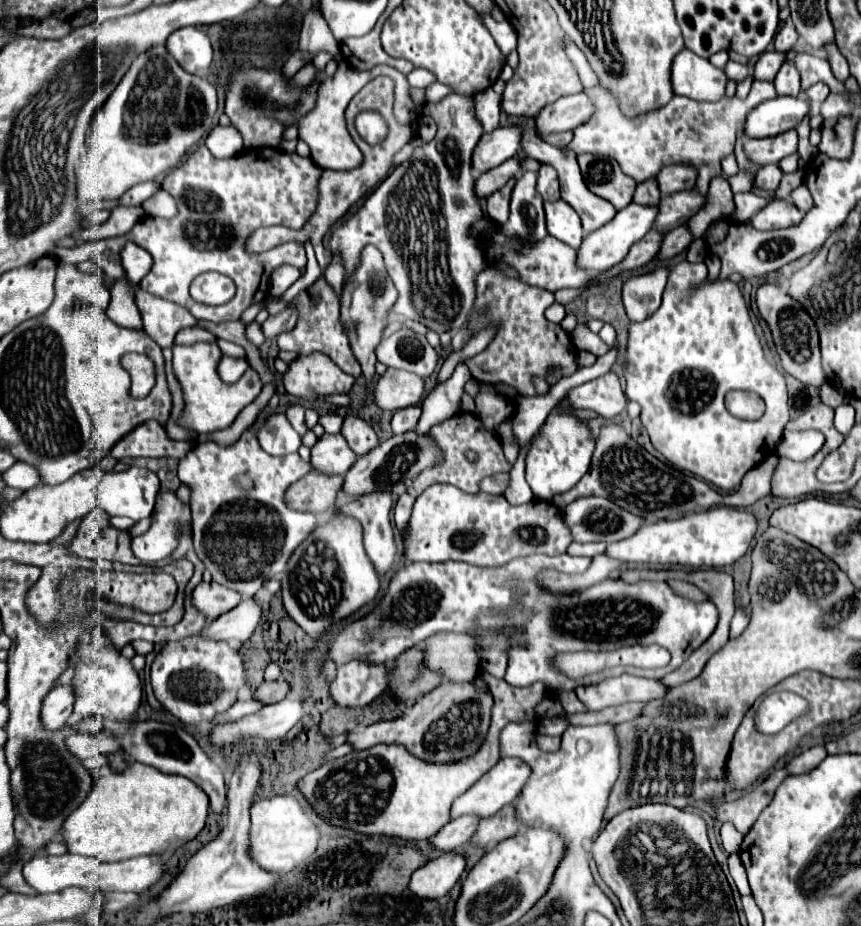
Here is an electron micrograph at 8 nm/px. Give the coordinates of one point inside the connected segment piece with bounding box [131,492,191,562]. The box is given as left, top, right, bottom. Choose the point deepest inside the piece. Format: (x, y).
(171, 516)

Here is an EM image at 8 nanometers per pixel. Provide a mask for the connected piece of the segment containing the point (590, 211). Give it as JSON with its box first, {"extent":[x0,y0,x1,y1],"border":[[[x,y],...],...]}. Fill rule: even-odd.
{"extent":[521,124,617,234],"border":[[[531,124],[525,128],[525,136],[523,136],[521,150],[523,150],[527,156],[531,156],[531,158],[539,160],[541,164],[551,164],[551,166],[557,170],[557,174],[559,174],[559,182],[561,182],[561,198],[563,198],[567,204],[571,204],[571,206],[579,212],[585,234],[591,234],[593,230],[601,228],[603,224],[607,224],[607,222],[609,222],[609,220],[617,214],[617,210],[615,210],[615,208],[613,208],[607,200],[603,200],[603,198],[599,198],[599,196],[595,196],[595,194],[591,194],[591,192],[589,192],[589,188],[587,188],[587,186],[585,186],[585,182],[583,182],[581,172],[579,172],[577,156],[575,156],[571,150],[555,148],[555,146],[547,144],[547,142],[539,140],[539,138],[537,138],[537,134],[535,134],[535,128],[531,128]]]}

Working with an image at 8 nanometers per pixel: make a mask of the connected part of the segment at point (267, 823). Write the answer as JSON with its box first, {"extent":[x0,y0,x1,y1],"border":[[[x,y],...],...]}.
{"extent":[251,796,321,872],"border":[[[273,796],[251,806],[251,856],[269,872],[291,872],[315,854],[321,832],[293,796]]]}

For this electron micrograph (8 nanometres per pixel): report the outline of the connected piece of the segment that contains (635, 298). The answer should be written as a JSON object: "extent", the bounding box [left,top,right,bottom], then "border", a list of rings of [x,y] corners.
{"extent":[623,266,671,322],"border":[[[659,266],[653,272],[631,276],[623,284],[623,304],[629,320],[641,322],[661,306],[661,294],[667,284],[671,268]]]}

